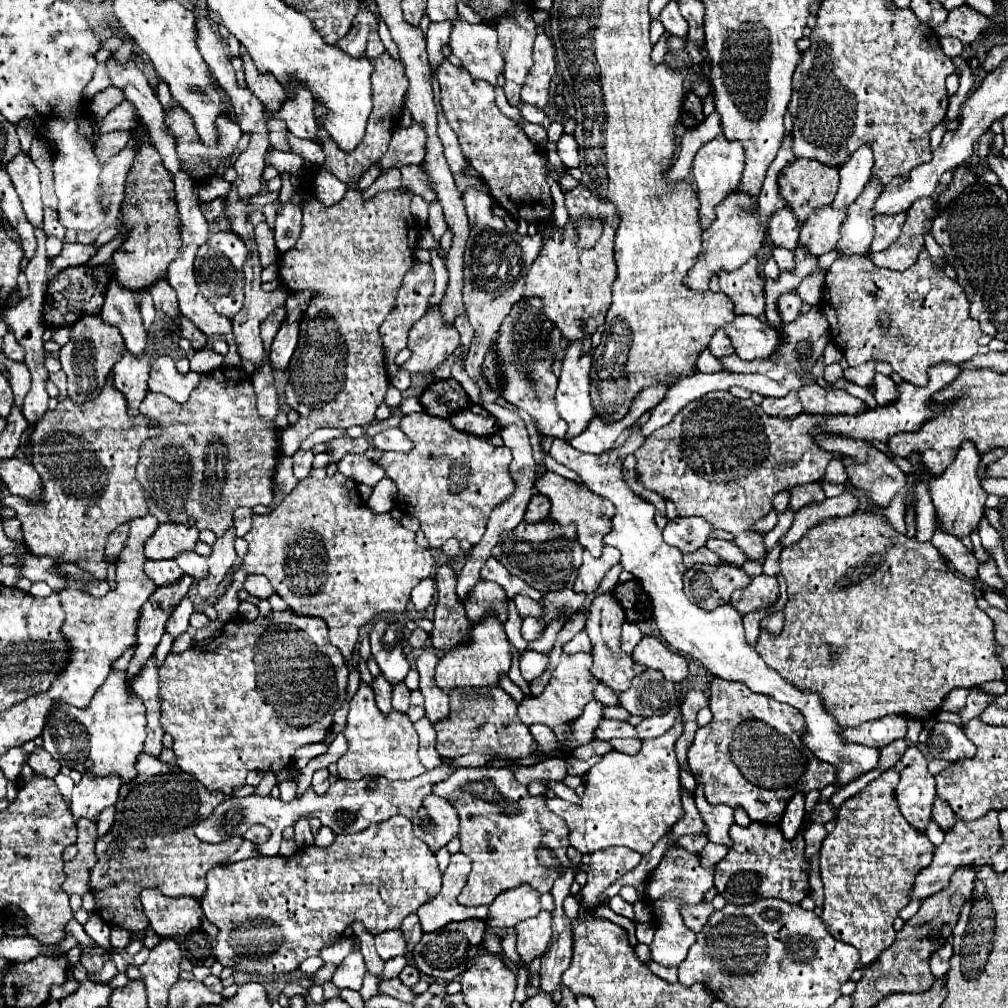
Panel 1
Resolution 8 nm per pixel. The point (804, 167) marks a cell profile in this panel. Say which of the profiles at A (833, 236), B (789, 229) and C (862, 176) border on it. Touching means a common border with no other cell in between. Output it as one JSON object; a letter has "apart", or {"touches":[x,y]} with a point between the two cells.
{"A":{"touches":[814,211]},"B":{"touches":[793,215]},"C":{"touches":[837,188]}}

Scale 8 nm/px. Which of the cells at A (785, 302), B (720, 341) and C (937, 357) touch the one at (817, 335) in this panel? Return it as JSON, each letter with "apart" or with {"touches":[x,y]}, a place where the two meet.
{"A":{"touches":[793,320]},"B":{"touches":[726,355]},"C":{"touches":[827,321]}}

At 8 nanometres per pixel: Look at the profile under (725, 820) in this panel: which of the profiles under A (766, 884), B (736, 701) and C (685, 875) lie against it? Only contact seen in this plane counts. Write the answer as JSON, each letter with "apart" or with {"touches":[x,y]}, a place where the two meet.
{"A":{"touches":[731,837]},"B":{"touches":[712,803]},"C":"apart"}

